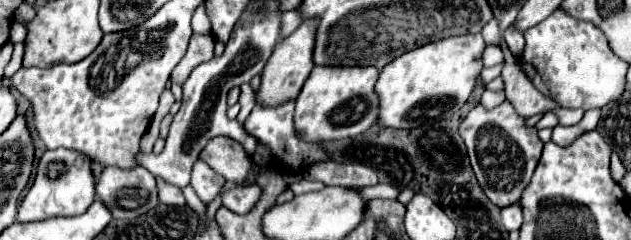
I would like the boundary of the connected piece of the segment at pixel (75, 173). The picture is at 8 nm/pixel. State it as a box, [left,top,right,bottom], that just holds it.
[17,149,95,223]

